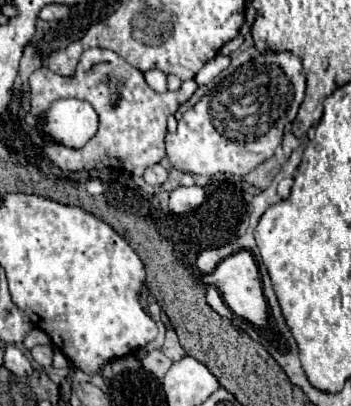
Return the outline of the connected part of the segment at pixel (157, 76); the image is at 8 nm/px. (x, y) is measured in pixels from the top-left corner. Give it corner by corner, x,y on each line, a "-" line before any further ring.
161,70
145,72
145,80
155,92
167,92
167,76

